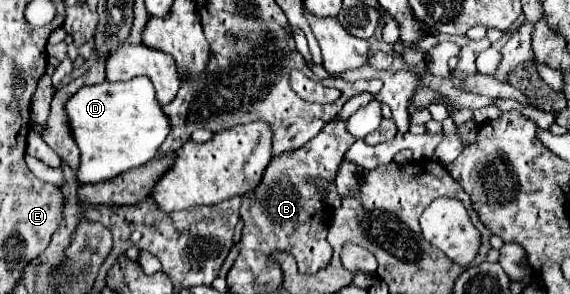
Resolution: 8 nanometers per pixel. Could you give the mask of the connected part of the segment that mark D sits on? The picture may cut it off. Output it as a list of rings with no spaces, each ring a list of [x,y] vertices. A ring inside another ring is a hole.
[[[133,77],[125,83],[103,81],[81,87],[65,105],[73,137],[81,149],[79,181],[99,183],[151,161],[169,135],[171,123],[163,107],[157,105],[155,89],[149,77]]]

